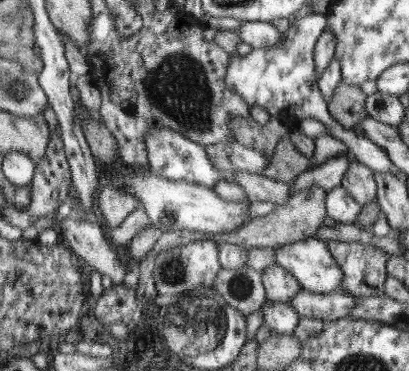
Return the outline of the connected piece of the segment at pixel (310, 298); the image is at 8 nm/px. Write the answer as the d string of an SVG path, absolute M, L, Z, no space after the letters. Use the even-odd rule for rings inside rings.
M342 287L331 293L315 293L301 288L289 304L299 316L308 319L319 319L323 322L349 316L349 309L359 301L347 294Z

